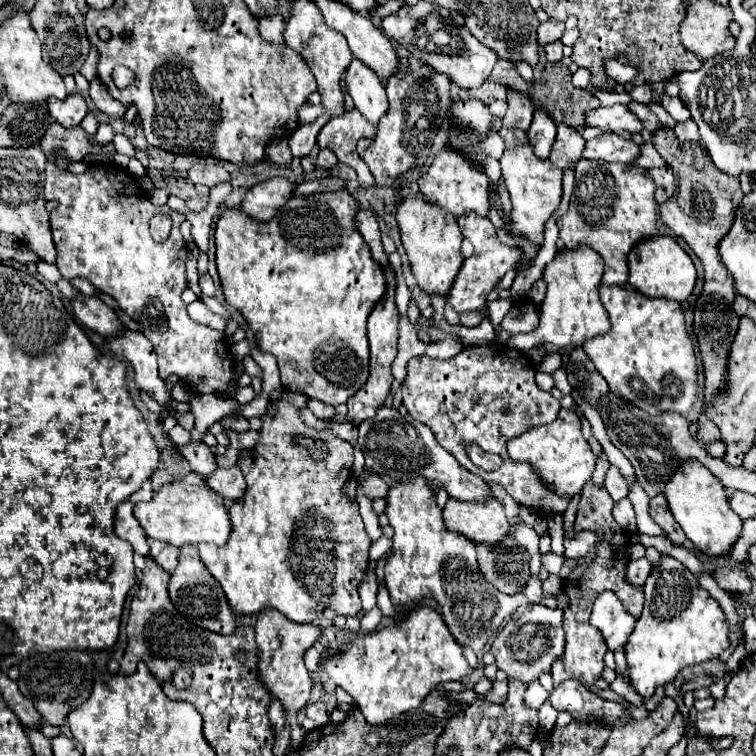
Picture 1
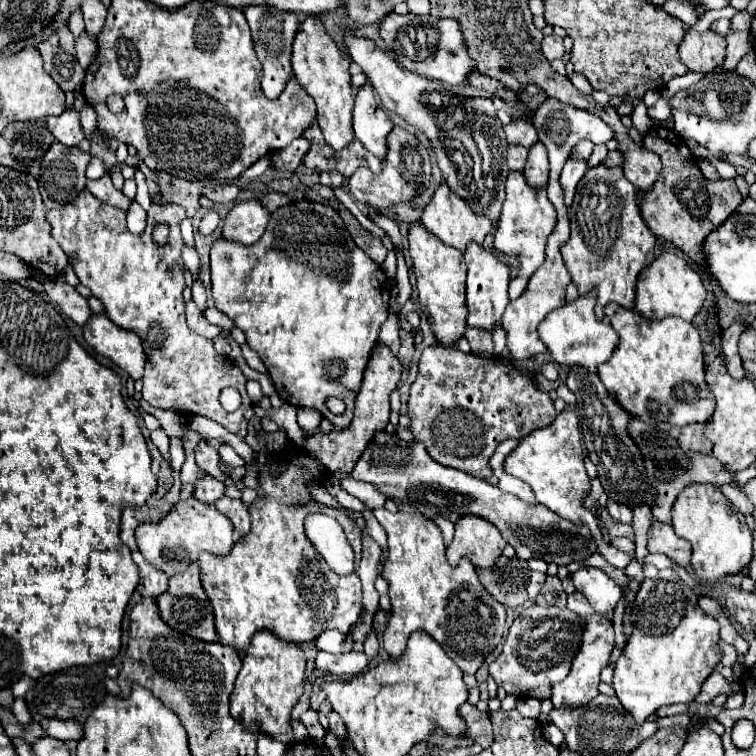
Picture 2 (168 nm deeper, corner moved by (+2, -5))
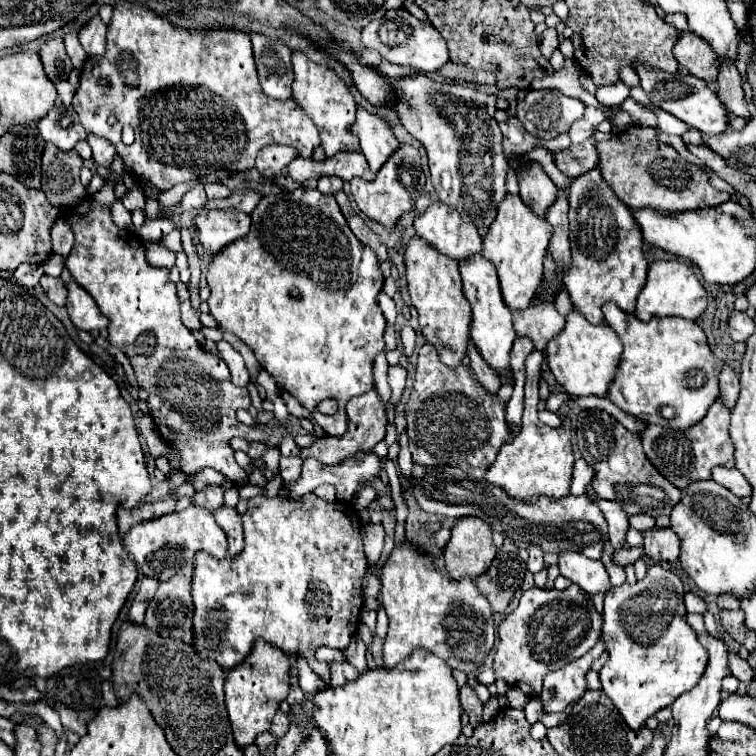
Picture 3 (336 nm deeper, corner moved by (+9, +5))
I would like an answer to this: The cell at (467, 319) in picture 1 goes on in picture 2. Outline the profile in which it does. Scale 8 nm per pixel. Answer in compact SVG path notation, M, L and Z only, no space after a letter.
M468 326L468 328L466 328L464 338L468 340L468 344L470 344L470 348L472 348L472 352L474 352L474 354L492 356L494 344L492 344L492 334L490 334L488 330L478 330L478 328Z

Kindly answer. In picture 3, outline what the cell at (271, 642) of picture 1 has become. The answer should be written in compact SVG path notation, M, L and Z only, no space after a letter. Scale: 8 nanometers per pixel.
M259 640L253 646L253 652L247 656L247 660L229 670L225 680L225 706L235 744L239 744L239 748L249 746L257 734L269 730L271 720L279 710L279 702L283 702L287 694L289 694L289 656L285 656L285 652L279 652L279 648Z

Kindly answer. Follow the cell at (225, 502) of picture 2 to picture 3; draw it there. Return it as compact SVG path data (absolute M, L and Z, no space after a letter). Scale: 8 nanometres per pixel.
M221 506L215 510L215 520L217 524L225 530L227 540L229 540L229 558L235 558L239 554L239 550L243 550L243 524L241 524L241 516L235 508L229 506Z

